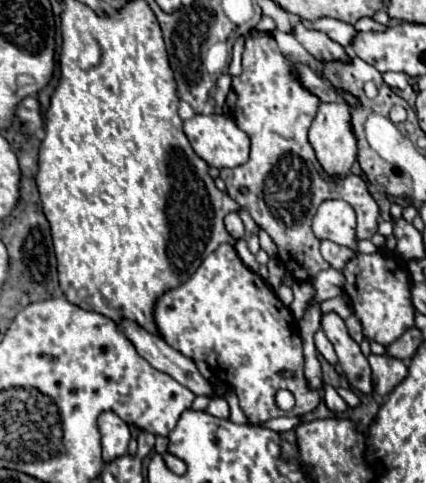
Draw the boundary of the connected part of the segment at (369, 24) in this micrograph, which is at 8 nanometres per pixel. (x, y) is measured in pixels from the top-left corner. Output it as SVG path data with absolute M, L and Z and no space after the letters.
M368 17L360 19L354 27L356 27L358 31L386 31L386 25L378 23L378 21L374 21L374 19L368 19Z

